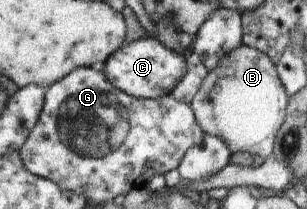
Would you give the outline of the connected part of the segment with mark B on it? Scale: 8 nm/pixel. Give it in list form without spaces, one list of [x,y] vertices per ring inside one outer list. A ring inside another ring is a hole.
[[[242,45],[218,61],[211,71],[208,70],[189,105],[203,132],[223,140],[231,153],[248,153],[254,158],[260,156],[265,159],[273,154],[275,136],[284,122],[288,101],[289,96],[269,56],[258,49]]]

